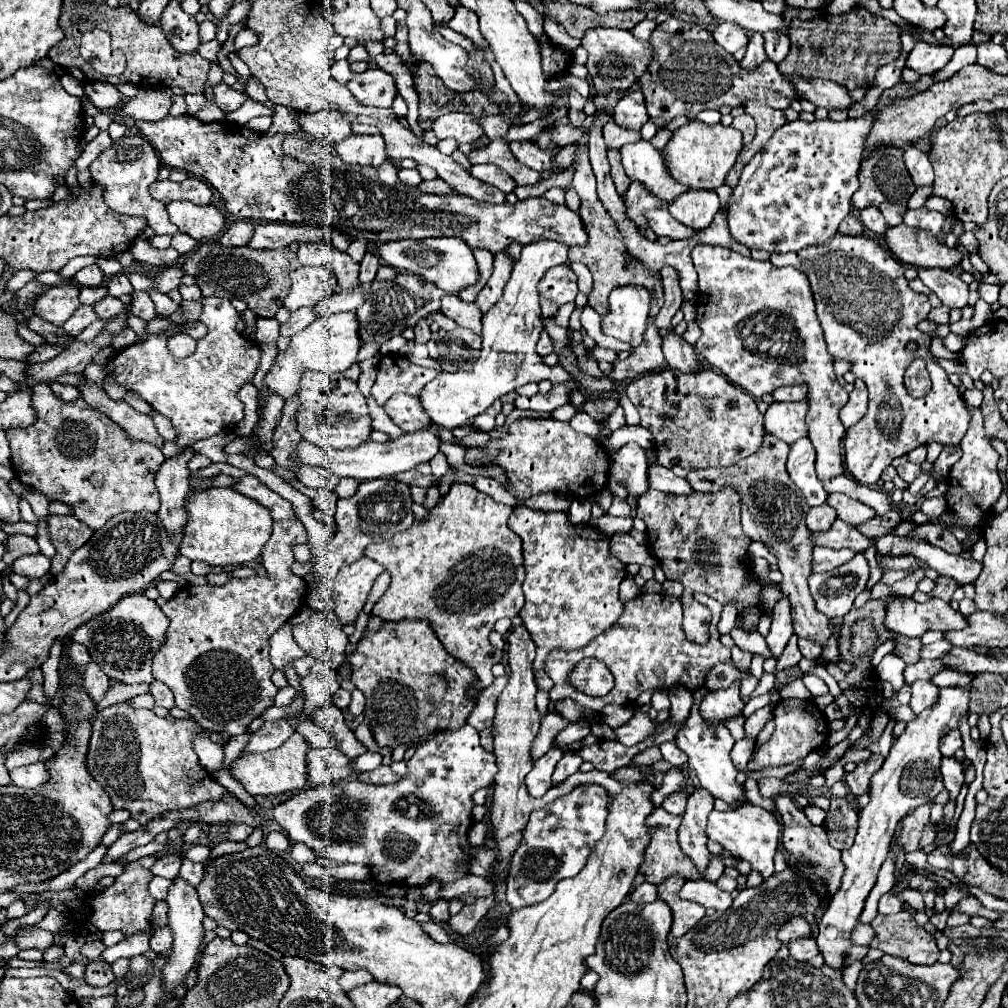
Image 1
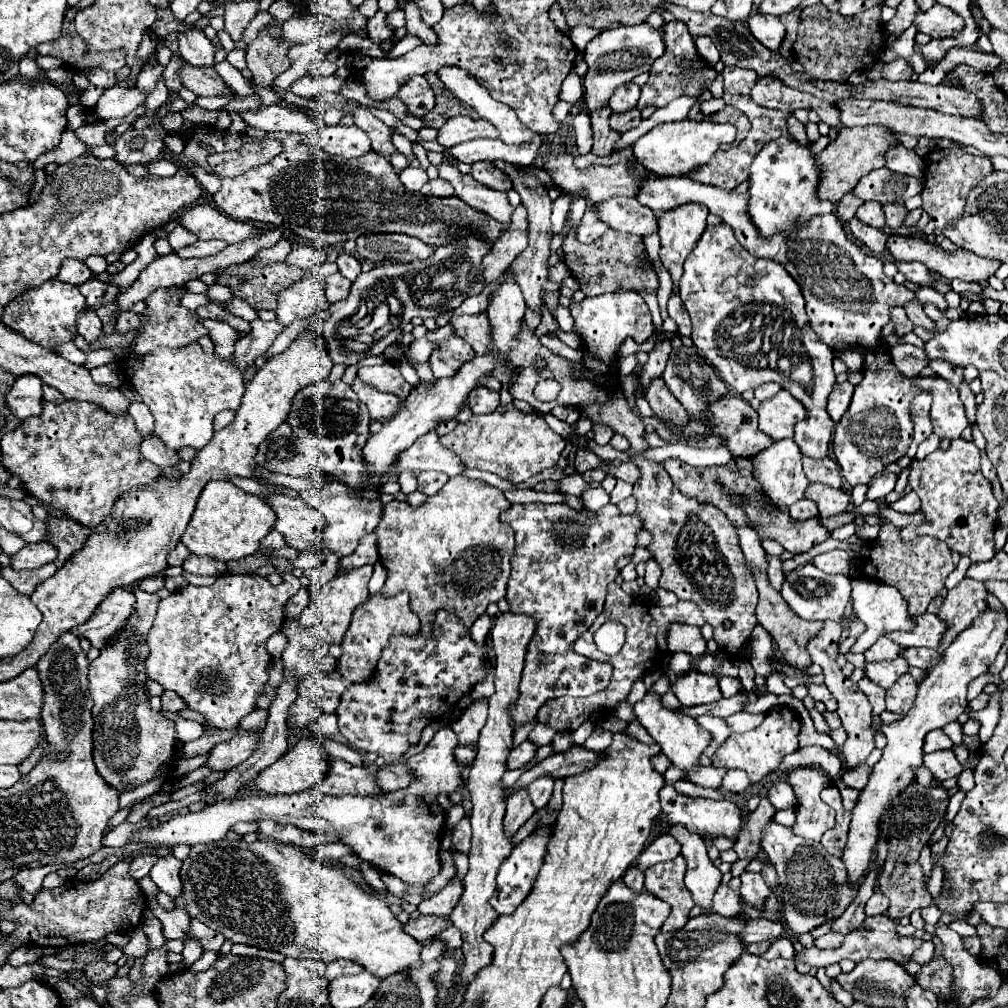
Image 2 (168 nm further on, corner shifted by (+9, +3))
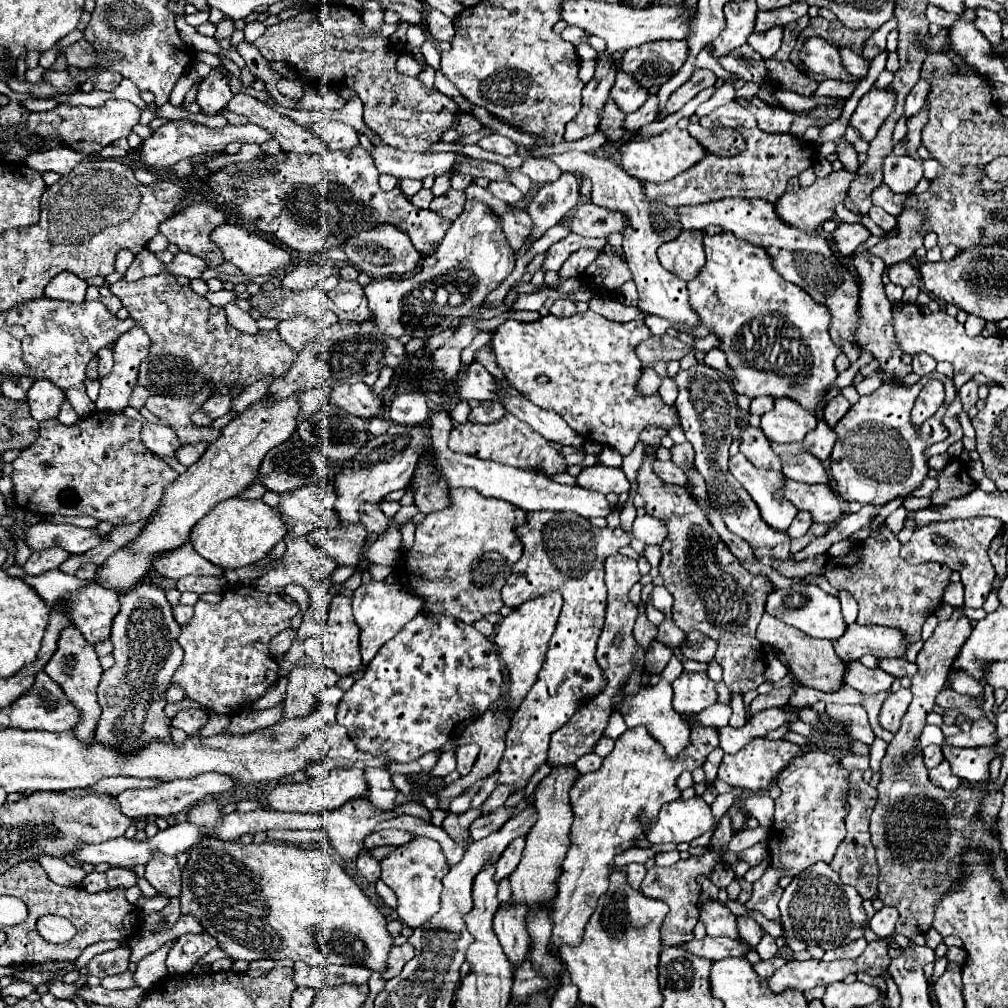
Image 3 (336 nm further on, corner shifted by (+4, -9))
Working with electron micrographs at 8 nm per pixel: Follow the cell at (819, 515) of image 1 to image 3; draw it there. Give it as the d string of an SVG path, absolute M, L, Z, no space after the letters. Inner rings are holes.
M799 512L797 516L795 516L795 520L791 522L791 526L789 526L789 536L791 538L801 538L807 530L809 530L809 526L813 524L813 520L811 520L811 514L809 512Z

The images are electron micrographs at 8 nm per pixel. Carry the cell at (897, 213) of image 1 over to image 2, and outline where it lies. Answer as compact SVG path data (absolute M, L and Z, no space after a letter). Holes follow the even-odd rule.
M864 202L856 214L854 214L856 220L860 220L862 224L866 226L872 226L872 228L882 228L884 226L884 216L882 216L882 206L878 202Z

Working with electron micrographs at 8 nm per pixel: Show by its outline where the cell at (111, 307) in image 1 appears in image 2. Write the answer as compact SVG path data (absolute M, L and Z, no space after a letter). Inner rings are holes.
M86 310L78 318L78 334L86 340L86 344L94 344L100 338L102 324L100 324L100 318L96 316L94 310Z

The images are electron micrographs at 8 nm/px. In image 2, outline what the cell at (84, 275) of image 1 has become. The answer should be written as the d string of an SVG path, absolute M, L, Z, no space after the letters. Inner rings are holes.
M66 258L66 260L62 262L60 272L58 272L56 278L58 278L60 282L68 282L68 284L78 286L78 284L86 282L90 276L92 276L92 272L90 272L90 268L88 268L84 262L78 262L78 260Z

